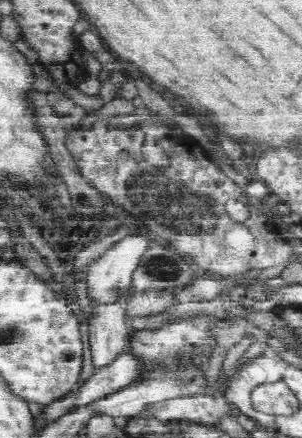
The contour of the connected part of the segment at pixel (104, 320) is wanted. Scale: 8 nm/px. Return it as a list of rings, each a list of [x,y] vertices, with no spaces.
[[[126,294],[126,296],[124,296],[124,298],[122,298],[122,300],[120,300],[120,302],[116,302],[116,304],[108,304],[108,306],[94,306],[94,314],[92,314],[92,316],[91,316],[91,315],[89,315],[89,343],[90,343],[90,348],[91,348],[91,357],[92,357],[92,360],[93,360],[93,365],[94,365],[94,368],[95,368],[95,370],[100,370],[100,368],[106,368],[106,366],[110,366],[110,364],[112,364],[112,362],[114,362],[114,360],[115,360],[115,358],[116,358],[116,357],[117,357],[117,356],[120,356],[120,354],[122,354],[122,353],[124,353],[124,352],[125,352],[125,351],[128,351],[128,350],[130,350],[130,349],[131,349],[131,341],[130,341],[130,336],[129,336],[129,335],[128,335],[128,334],[132,334],[132,328],[130,328],[130,326],[128,326],[128,324],[126,324],[126,317],[125,317],[125,314],[123,314],[123,306],[124,306],[124,303],[123,303],[123,300],[124,300],[124,299],[125,299],[125,298],[126,298],[126,297],[127,297],[127,296],[128,296],[128,294]]]

